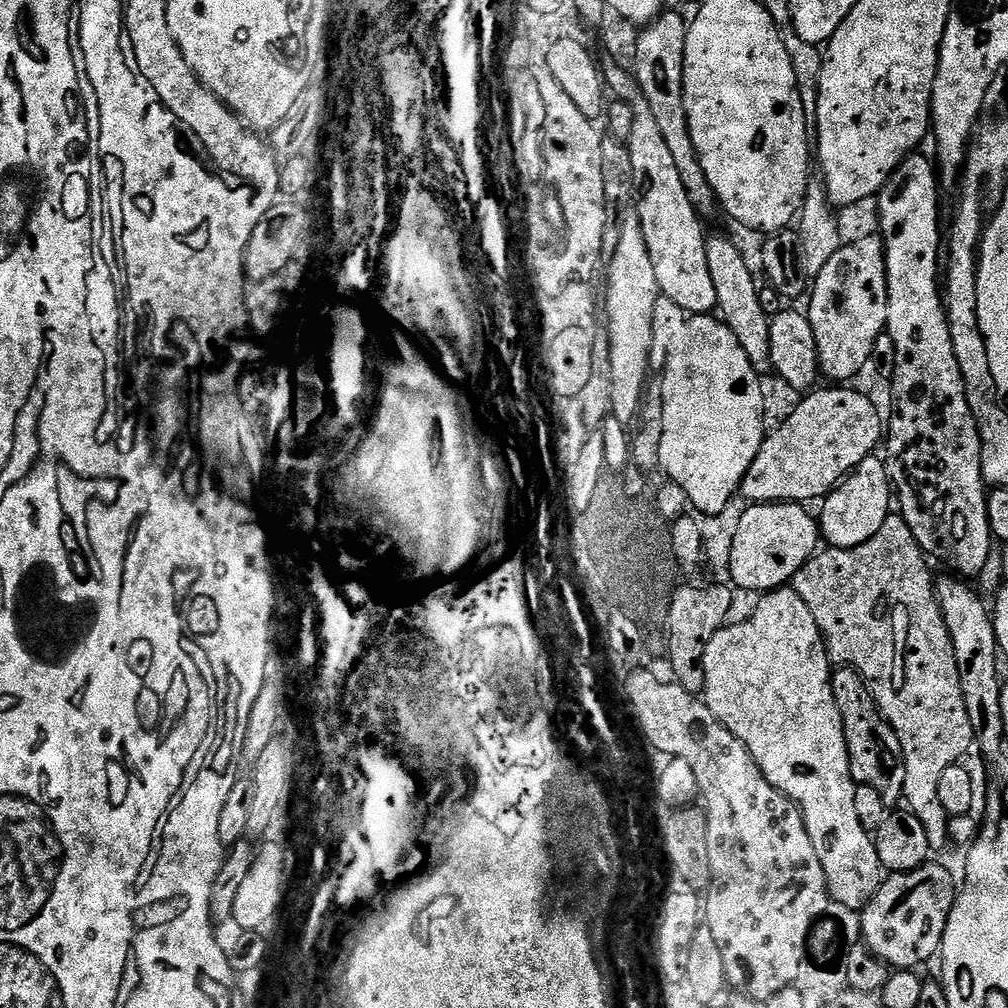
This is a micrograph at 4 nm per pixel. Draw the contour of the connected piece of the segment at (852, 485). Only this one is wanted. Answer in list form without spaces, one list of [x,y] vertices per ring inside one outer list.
[[[880,454],[867,456],[860,465],[849,472],[827,496],[823,497],[824,509],[818,512],[818,523],[825,541],[833,548],[853,548],[862,546],[862,542],[870,542],[878,530],[882,530],[884,523],[888,521],[892,508],[892,476],[888,473],[888,464],[880,457]]]

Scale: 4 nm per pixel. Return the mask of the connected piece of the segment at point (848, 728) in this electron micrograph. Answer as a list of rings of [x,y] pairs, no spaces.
[[[837,667],[832,674],[832,689],[838,702],[838,710],[842,714],[853,780],[857,784],[874,786],[874,790],[882,794],[888,805],[895,805],[895,800],[899,801],[904,795],[906,782],[904,751],[898,734],[876,707],[876,697],[873,696],[868,681],[856,669]]]

